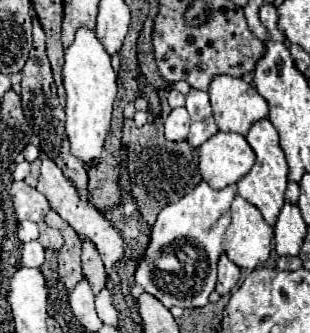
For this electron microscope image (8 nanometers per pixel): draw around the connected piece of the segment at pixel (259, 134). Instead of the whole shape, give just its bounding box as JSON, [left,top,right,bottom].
[237,118,287,226]

